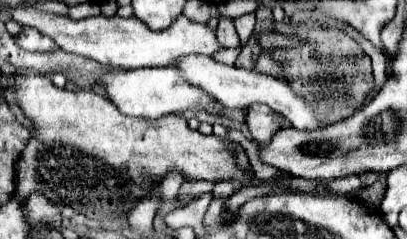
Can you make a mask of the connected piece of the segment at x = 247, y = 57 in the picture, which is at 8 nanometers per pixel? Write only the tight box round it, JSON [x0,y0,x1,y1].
[237,39,267,69]

